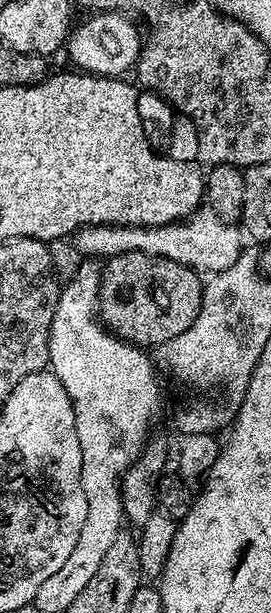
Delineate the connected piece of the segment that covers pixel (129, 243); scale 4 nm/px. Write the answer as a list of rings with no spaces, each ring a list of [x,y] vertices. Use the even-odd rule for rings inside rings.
[[[206,208],[200,209],[186,220],[170,222],[168,226],[96,226],[97,254],[96,259],[106,260],[114,254],[125,252],[145,252],[149,256],[161,256],[169,260],[177,260],[177,264],[190,266],[192,270],[202,271],[202,266],[212,262],[219,268],[230,264],[239,257],[241,242],[240,231],[234,225],[221,221],[213,212]],[[236,229],[236,231],[235,231]]]

